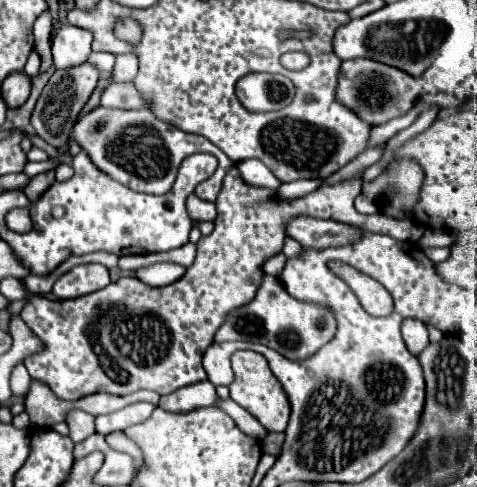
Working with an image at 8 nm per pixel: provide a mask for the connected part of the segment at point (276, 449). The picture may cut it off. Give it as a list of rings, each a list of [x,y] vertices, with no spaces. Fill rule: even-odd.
[[[268,433],[260,445],[262,445],[262,451],[264,453],[270,453],[270,455],[278,455],[280,453],[280,447],[282,447],[282,441],[284,441],[284,433]]]

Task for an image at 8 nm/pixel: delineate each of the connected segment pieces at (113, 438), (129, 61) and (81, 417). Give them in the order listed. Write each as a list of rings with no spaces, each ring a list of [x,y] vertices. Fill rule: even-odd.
[[[118,431],[118,433],[108,435],[108,437],[106,437],[106,441],[108,441],[108,445],[110,445],[112,449],[116,449],[116,451],[124,451],[124,453],[132,455],[138,463],[142,461],[142,453],[140,453],[140,449],[138,449],[138,447],[136,447],[128,437],[124,437],[120,431]]]
[[[128,53],[128,55],[116,57],[116,65],[114,65],[110,77],[116,83],[130,83],[130,81],[134,81],[136,73],[138,73],[138,59],[136,59],[136,55]]]
[[[70,411],[68,413],[68,427],[70,427],[70,439],[80,443],[92,433],[96,433],[96,417],[84,413],[84,411]]]

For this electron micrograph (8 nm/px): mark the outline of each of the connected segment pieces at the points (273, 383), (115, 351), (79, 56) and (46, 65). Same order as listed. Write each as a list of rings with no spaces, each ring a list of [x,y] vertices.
[[[236,351],[232,355],[232,369],[234,369],[234,383],[230,385],[230,397],[238,405],[242,405],[250,415],[254,415],[268,431],[284,431],[290,417],[290,403],[286,399],[282,385],[270,371],[264,355],[256,351]]]
[[[232,167],[224,179],[224,185],[222,185],[222,191],[216,199],[216,207],[218,207],[218,217],[214,219],[214,231],[208,235],[208,237],[202,237],[196,245],[198,245],[198,253],[196,253],[196,259],[192,263],[192,267],[186,269],[186,273],[174,281],[172,285],[166,285],[166,287],[150,287],[146,283],[142,283],[138,277],[122,277],[110,285],[106,285],[104,289],[100,291],[94,291],[94,293],[88,293],[88,295],[82,295],[82,297],[76,297],[76,299],[64,299],[64,301],[52,301],[52,299],[46,299],[46,297],[40,297],[40,295],[28,295],[28,301],[24,305],[24,309],[20,311],[20,317],[26,321],[26,325],[44,341],[46,349],[42,353],[36,353],[32,357],[28,357],[24,361],[26,369],[30,377],[34,381],[40,381],[44,385],[48,385],[52,389],[52,393],[64,401],[76,401],[76,399],[82,399],[84,395],[92,395],[92,393],[98,393],[98,391],[106,391],[106,393],[112,393],[112,395],[128,395],[128,393],[134,393],[134,391],[140,391],[140,389],[152,389],[160,395],[168,395],[176,389],[180,389],[182,385],[190,385],[190,383],[196,383],[196,381],[204,381],[206,379],[206,371],[202,367],[202,355],[204,351],[212,345],[214,341],[214,333],[224,325],[224,319],[228,317],[228,311],[236,309],[236,307],[242,307],[246,303],[250,303],[254,297],[256,297],[256,291],[260,289],[260,283],[262,283],[262,277],[264,277],[264,271],[262,271],[262,265],[274,257],[276,253],[282,251],[284,247],[284,239],[286,239],[286,223],[294,217],[314,217],[314,219],[338,219],[338,221],[344,221],[350,223],[350,225],[358,225],[362,227],[364,231],[370,231],[370,233],[384,233],[384,235],[390,235],[398,241],[418,241],[424,233],[424,229],[414,223],[412,219],[394,219],[394,217],[388,217],[388,215],[362,215],[356,211],[354,207],[354,199],[358,195],[358,189],[360,189],[360,179],[354,179],[354,181],[344,181],[344,183],[336,183],[332,187],[320,187],[316,189],[314,193],[302,197],[302,199],[296,199],[292,203],[274,203],[272,201],[272,193],[270,189],[258,189],[258,187],[250,187],[246,185],[240,175],[238,175],[238,169]]]
[[[64,25],[52,41],[52,59],[56,69],[68,69],[86,63],[88,55],[92,53],[90,43],[92,43],[90,31],[74,25]]]
[[[46,9],[34,23],[34,49],[42,57],[42,67],[40,73],[48,71],[52,67],[50,59],[50,31],[52,31],[52,13]]]

